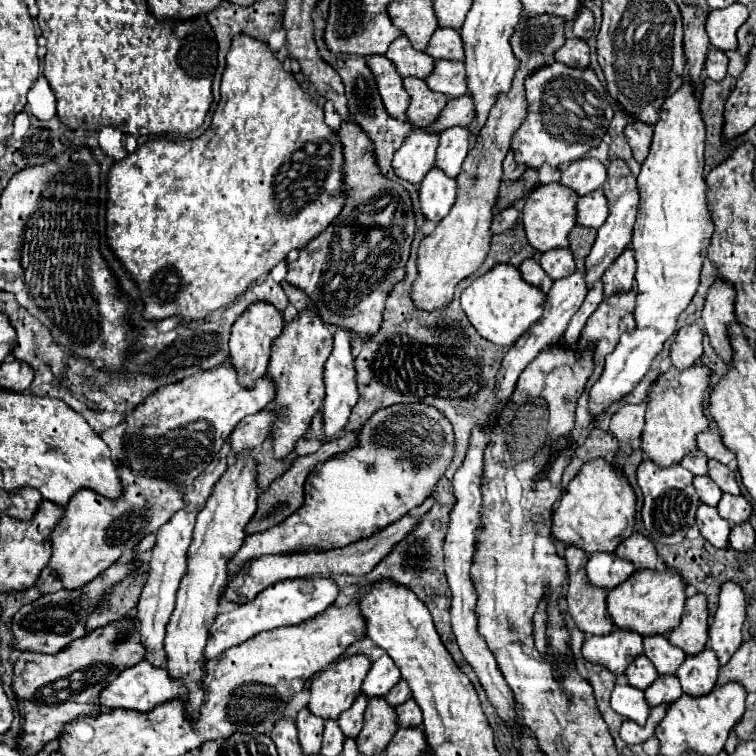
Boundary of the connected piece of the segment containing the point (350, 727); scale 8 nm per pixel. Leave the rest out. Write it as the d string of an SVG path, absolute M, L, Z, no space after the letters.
M360 694L354 700L354 704L346 712L342 712L342 716L338 716L338 724L340 724L342 732L344 732L344 736L350 736L350 738L358 736L358 732L362 730L366 704L368 704L368 698L364 694Z

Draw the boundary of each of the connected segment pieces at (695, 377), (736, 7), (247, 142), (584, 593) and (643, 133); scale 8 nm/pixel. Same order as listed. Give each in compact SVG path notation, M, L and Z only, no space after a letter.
M696 362L686 370L678 370L670 366L668 372L660 374L658 380L650 386L648 392L648 410L646 410L646 426L642 432L642 450L646 458L654 460L658 466L666 468L678 464L682 456L694 452L698 448L696 436L710 428L708 418L704 416L704 398L710 388L712 368Z
M732 4L728 8L712 10L706 22L706 32L710 44L718 50L734 50L736 48L736 32L748 20L748 8L744 4Z
M238 34L232 40L232 48L226 56L226 70L222 76L220 94L222 98L212 116L212 124L202 136L178 140L150 138L132 154L118 160L108 176L108 242L116 256L124 262L130 276L138 282L142 290L142 300L146 304L144 318L150 320L164 320L174 314L180 314L184 320L202 320L210 312L230 306L234 298L244 294L252 282L270 272L292 250L300 250L314 236L318 236L338 216L342 204L346 202L342 192L342 144L338 144L338 132L330 130L330 126L324 126L324 110L318 106L318 102L312 100L308 92L304 92L302 84L296 80L296 74L284 70L284 64L278 60L278 52L274 52L258 38Z
M570 544L564 552L564 560L570 574L570 590L566 594L568 614L574 618L576 626L590 636L612 632L614 624L610 624L610 614L606 612L608 592L602 592L602 588L590 588L590 584L586 584L586 552Z
M630 120L624 128L624 134L634 152L634 158L638 162L642 162L648 156L648 148L650 148L650 140L652 140L652 126L642 124L640 120Z

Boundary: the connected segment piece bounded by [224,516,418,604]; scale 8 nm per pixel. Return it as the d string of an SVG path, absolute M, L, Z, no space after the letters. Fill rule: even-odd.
M400 518L398 522L386 526L382 532L376 532L374 536L366 540L358 540L358 544L350 544L344 548L334 548L326 552L302 552L302 554L274 554L274 556L260 556L256 560L250 560L230 582L224 592L224 598L236 604L242 604L242 600L252 600L256 594L266 590L268 586L286 580L286 578L304 578L304 576L336 576L336 574L366 574L370 572L382 556L386 556L402 536L406 536L414 524L418 524L416 518Z

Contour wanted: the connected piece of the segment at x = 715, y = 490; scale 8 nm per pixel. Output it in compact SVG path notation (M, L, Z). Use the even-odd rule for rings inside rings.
M696 476L694 488L696 488L696 492L704 504L716 506L722 498L722 490L714 484L714 480L710 480L710 476Z

